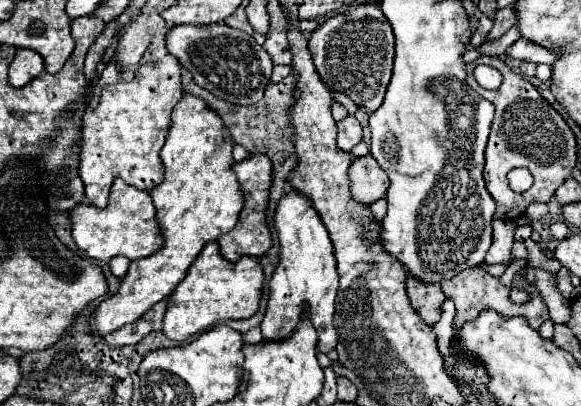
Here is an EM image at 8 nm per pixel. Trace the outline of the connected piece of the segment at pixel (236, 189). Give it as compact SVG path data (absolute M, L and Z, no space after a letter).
M184 93L172 111L170 131L160 153L166 177L150 191L158 211L164 247L150 257L132 261L128 275L122 279L120 293L104 299L92 315L92 333L98 331L104 337L122 325L138 321L152 305L176 289L206 243L216 241L236 225L244 207L244 195L232 171L232 147L234 143L224 121L200 97Z

